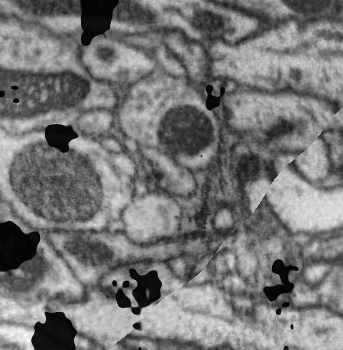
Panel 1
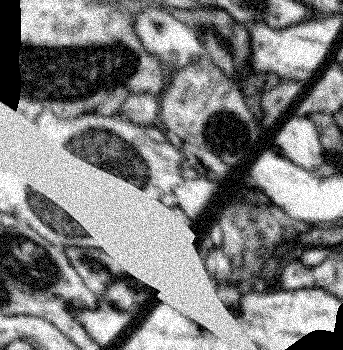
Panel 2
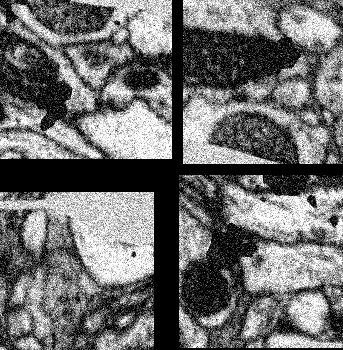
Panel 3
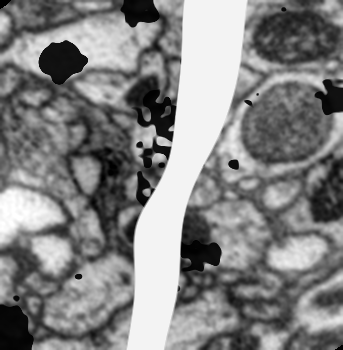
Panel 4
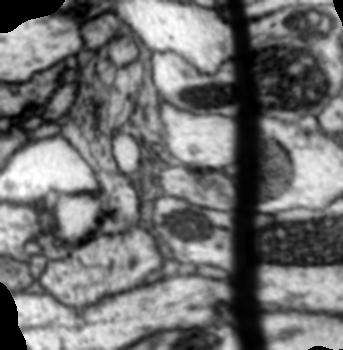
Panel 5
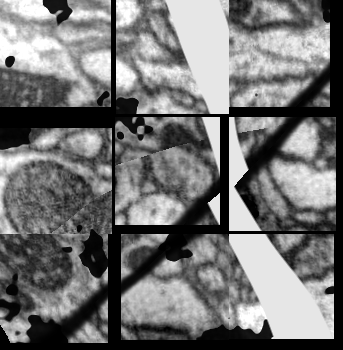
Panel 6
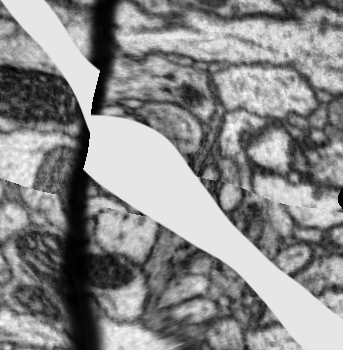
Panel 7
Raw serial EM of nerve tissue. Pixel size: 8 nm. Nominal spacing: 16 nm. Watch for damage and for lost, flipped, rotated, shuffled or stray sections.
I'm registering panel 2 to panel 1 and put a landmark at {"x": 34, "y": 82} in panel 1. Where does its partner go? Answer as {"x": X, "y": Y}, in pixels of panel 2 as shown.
{"x": 82, "y": 58}

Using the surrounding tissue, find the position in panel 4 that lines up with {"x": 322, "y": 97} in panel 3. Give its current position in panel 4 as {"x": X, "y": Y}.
{"x": 245, "y": 207}

